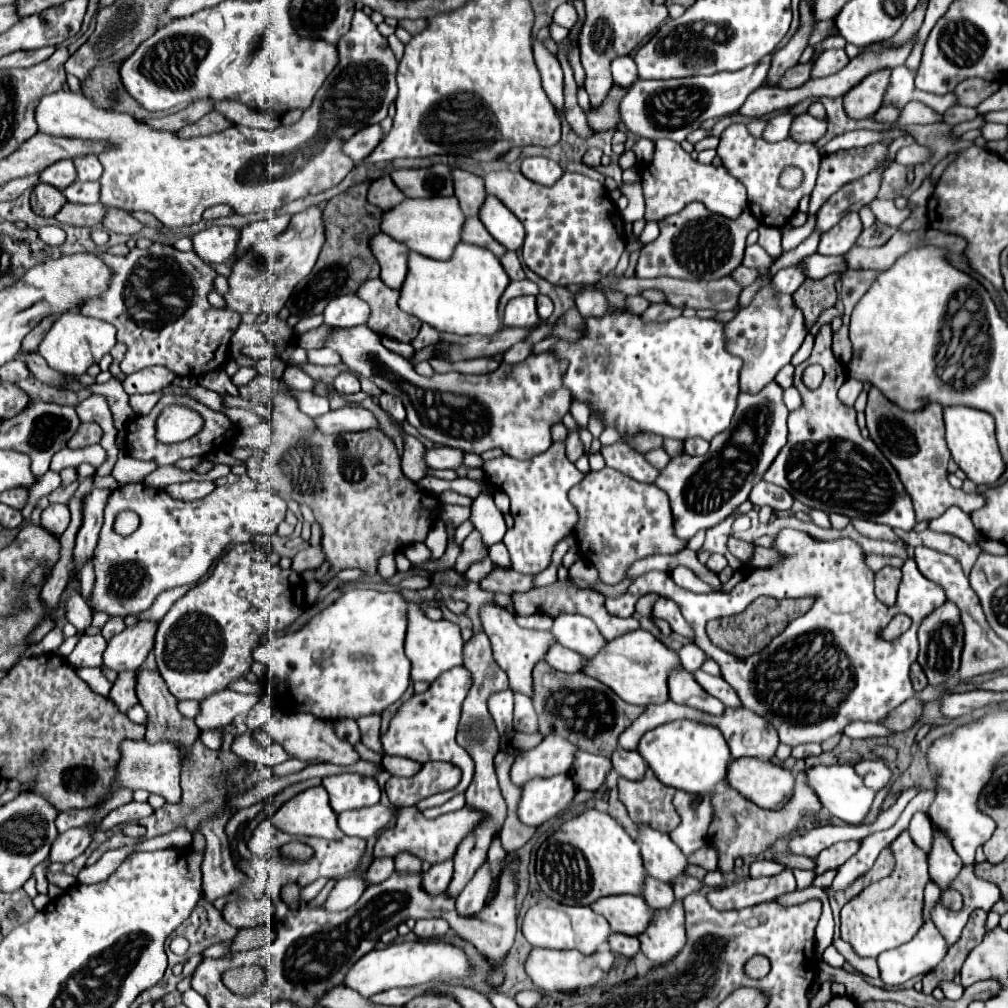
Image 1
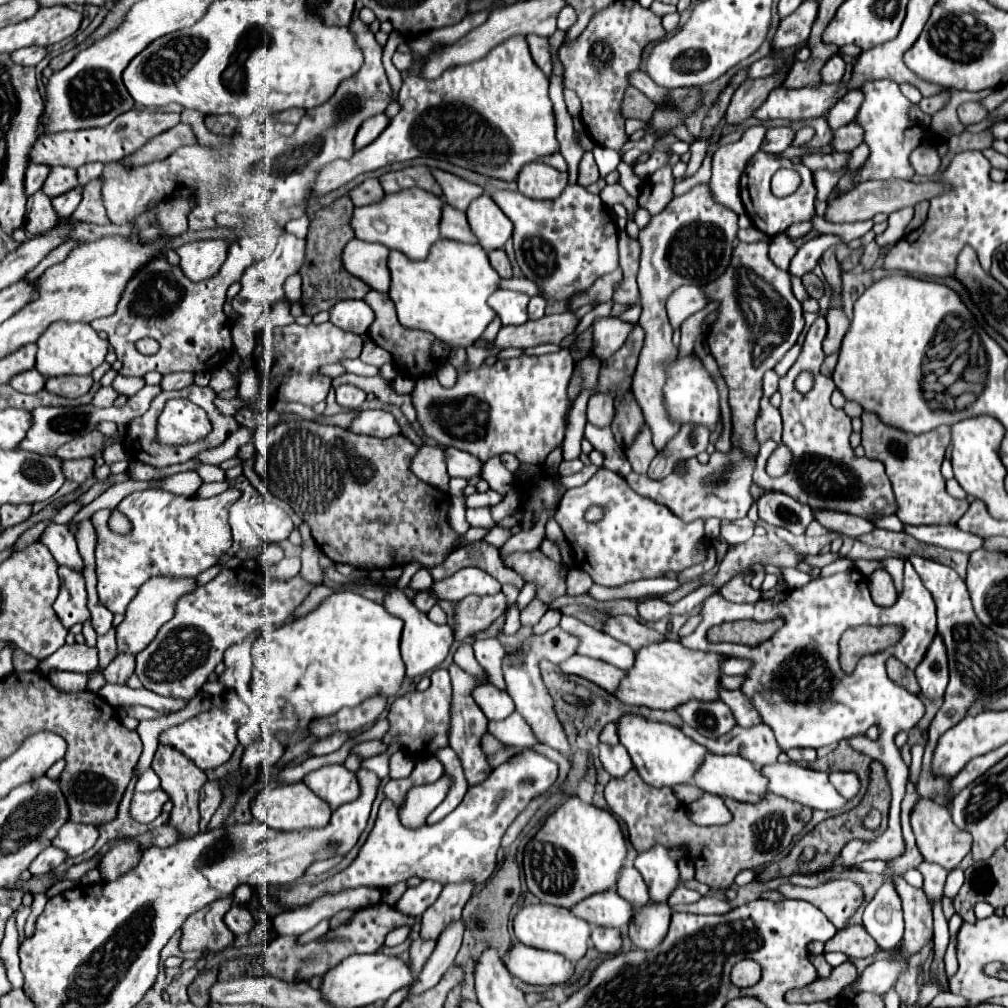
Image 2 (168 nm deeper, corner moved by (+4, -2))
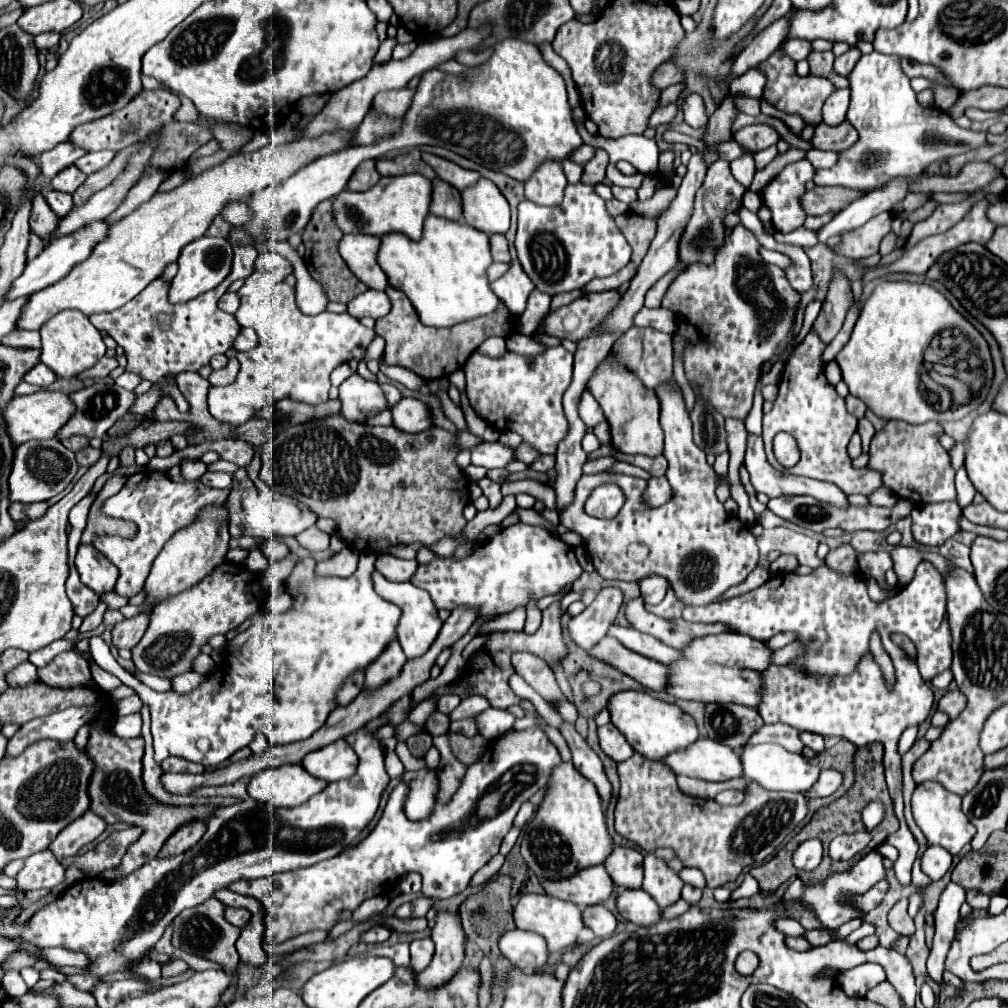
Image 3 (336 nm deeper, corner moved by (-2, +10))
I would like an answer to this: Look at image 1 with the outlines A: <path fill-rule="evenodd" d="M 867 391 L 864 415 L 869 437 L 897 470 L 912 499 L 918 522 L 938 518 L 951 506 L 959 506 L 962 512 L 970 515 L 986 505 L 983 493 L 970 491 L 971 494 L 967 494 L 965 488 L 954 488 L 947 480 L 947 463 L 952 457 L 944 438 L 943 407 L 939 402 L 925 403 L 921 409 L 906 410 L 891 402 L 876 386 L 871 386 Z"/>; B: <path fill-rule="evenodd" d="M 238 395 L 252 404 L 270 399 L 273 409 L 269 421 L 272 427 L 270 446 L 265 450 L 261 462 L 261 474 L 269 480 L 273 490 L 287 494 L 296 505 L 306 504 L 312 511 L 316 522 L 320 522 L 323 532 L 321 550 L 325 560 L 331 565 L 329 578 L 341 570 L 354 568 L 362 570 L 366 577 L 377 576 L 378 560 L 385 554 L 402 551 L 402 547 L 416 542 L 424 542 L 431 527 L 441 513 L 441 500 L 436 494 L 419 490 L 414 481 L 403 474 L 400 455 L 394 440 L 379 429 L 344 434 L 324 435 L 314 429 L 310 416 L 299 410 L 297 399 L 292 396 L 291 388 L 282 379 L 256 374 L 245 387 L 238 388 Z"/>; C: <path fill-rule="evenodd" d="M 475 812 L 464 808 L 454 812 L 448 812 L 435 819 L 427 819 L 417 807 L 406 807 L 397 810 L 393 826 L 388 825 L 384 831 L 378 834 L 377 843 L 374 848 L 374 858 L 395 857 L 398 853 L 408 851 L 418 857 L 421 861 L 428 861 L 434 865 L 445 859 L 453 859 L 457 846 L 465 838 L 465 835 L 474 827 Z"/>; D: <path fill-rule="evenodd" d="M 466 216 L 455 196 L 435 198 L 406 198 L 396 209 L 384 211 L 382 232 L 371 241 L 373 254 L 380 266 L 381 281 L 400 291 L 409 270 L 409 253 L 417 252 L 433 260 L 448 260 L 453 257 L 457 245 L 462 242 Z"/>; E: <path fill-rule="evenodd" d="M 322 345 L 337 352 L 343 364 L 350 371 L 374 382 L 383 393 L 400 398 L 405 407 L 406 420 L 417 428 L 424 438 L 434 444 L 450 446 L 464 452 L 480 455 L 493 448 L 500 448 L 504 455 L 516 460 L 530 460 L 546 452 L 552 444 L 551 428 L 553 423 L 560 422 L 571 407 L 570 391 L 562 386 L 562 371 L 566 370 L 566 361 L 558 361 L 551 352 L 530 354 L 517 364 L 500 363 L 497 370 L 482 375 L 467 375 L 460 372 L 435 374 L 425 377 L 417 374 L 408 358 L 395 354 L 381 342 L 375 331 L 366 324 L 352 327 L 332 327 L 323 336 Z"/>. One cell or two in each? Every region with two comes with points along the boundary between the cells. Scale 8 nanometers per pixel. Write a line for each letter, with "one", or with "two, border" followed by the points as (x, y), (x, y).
A: one
B: one
C: one
D: two, border (382, 232), (384, 231), (396, 238), (409, 251)
E: one

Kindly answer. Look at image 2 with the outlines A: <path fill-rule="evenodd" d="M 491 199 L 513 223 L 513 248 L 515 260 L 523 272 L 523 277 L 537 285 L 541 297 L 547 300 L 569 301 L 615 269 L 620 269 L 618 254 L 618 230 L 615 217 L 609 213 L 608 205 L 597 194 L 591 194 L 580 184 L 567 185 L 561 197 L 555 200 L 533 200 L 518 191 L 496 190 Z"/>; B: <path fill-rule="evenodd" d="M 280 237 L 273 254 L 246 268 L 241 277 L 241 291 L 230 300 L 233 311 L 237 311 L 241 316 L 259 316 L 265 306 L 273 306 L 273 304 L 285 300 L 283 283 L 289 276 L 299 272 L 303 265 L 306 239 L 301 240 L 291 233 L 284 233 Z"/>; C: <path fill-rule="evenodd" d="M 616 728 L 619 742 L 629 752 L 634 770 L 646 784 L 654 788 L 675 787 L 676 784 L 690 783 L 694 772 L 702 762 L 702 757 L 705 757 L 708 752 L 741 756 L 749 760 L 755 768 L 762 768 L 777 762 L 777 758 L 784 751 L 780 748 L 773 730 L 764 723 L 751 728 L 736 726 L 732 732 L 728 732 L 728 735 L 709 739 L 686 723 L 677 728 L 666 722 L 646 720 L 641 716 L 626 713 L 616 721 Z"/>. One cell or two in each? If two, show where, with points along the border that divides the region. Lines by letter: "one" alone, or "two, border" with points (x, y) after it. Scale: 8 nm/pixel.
A: one
B: one
C: two, border (679, 729), (700, 743), (708, 751)

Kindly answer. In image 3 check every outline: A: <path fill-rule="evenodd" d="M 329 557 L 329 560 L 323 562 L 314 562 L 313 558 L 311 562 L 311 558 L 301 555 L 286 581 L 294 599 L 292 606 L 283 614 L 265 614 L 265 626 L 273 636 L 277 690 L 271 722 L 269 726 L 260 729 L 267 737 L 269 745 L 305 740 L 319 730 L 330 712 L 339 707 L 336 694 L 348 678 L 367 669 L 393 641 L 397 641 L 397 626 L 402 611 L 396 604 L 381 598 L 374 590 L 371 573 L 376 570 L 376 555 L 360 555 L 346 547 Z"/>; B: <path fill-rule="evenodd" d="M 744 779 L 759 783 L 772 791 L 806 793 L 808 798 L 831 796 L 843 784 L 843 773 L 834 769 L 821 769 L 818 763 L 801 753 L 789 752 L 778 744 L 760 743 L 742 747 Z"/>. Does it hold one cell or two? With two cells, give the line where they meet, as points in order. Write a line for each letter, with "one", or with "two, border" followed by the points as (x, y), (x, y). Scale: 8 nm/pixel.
A: two, border (360, 555), (356, 569), (346, 577), (316, 575), (312, 568), (314, 562)
B: two, border (822, 769), (818, 776), (819, 778), (806, 793)

